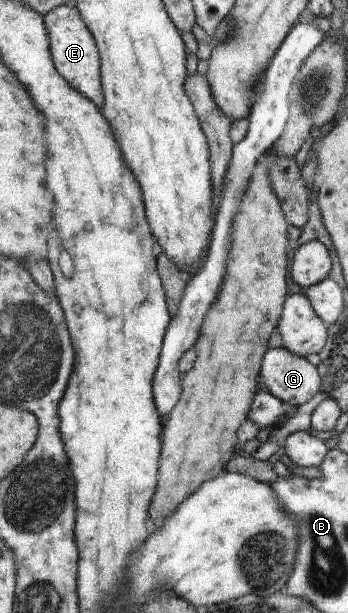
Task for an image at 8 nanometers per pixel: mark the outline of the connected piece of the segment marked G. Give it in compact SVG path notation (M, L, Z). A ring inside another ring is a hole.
M279 347L267 351L260 380L275 398L299 407L321 391L322 377L305 357L291 356L287 349Z

